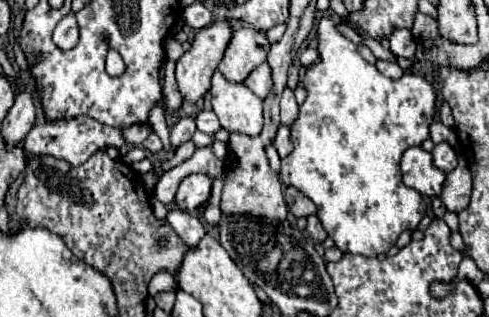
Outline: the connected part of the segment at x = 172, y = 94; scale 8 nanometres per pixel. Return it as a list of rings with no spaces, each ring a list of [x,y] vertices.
[[[167,61],[165,65],[165,81],[163,81],[163,95],[167,103],[167,111],[177,111],[183,103],[179,87],[175,85],[175,61]]]

